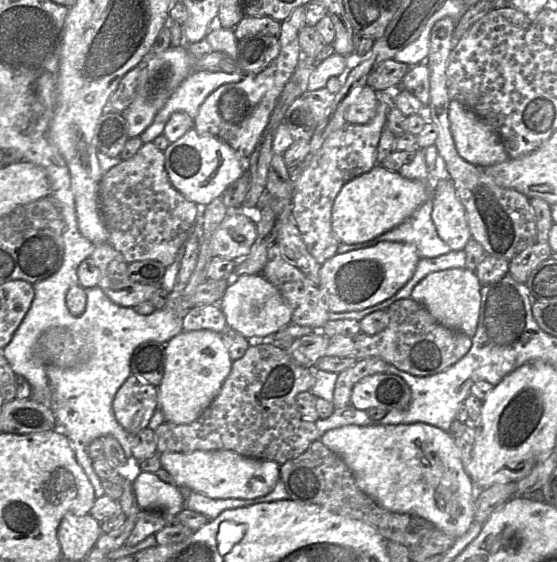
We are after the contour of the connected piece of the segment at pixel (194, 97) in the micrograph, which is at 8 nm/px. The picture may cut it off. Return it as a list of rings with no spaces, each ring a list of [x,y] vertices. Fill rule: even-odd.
[[[195,70],[175,89],[164,106],[158,111],[153,122],[140,135],[143,143],[153,142],[163,134],[164,127],[174,112],[186,112],[195,119],[201,104],[210,93],[228,83],[236,83],[244,78],[242,71],[225,73]]]

